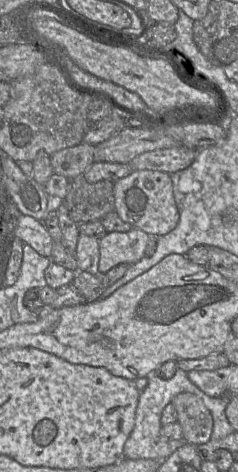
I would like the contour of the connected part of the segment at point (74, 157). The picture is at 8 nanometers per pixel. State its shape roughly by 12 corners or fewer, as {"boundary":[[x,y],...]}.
{"boundary":[[87,143],[50,156],[53,173],[69,180],[94,163],[95,146]]}

